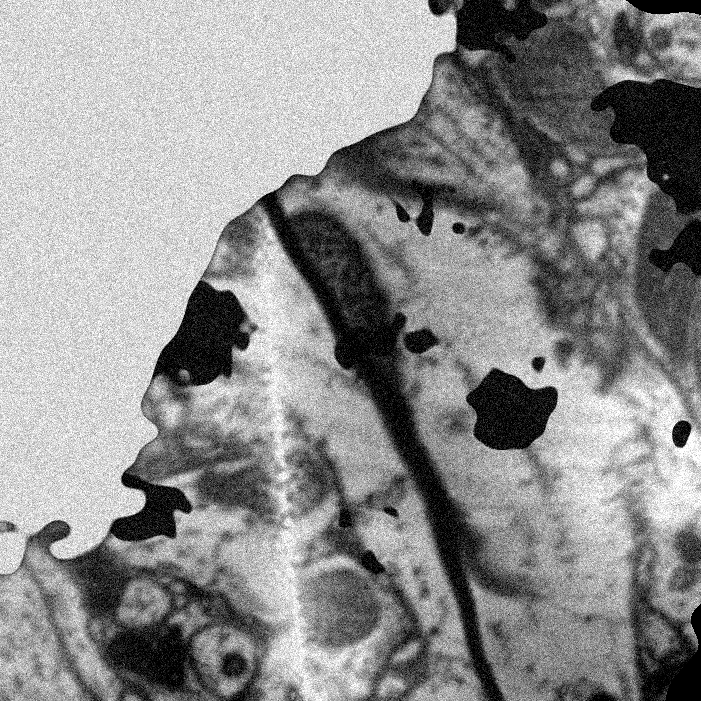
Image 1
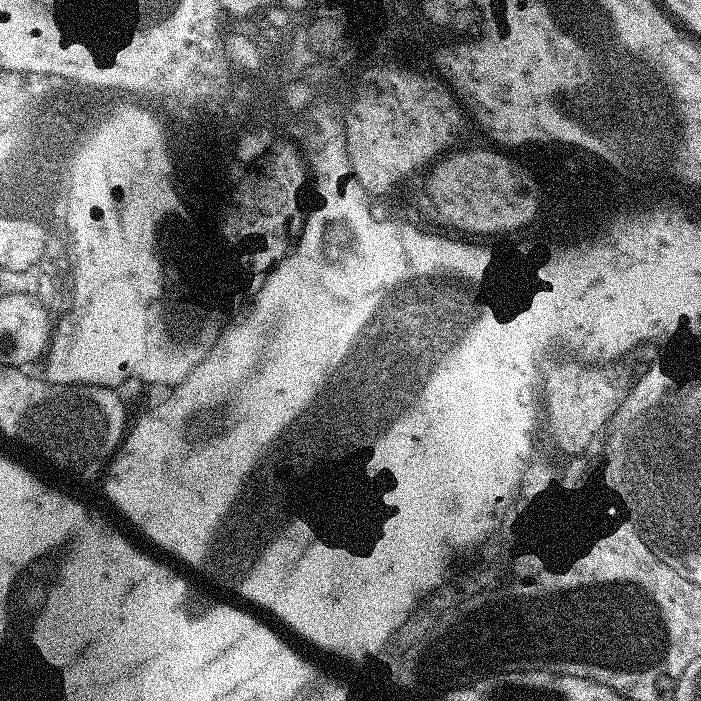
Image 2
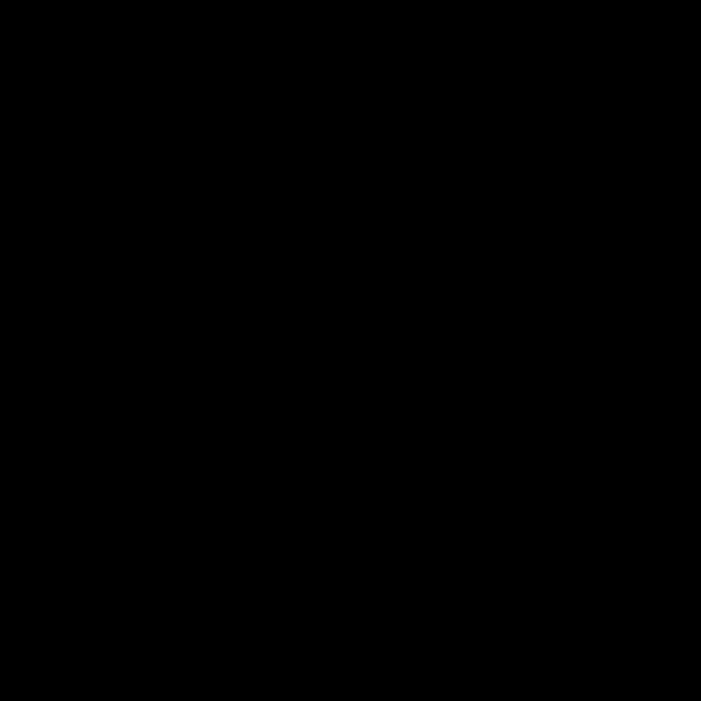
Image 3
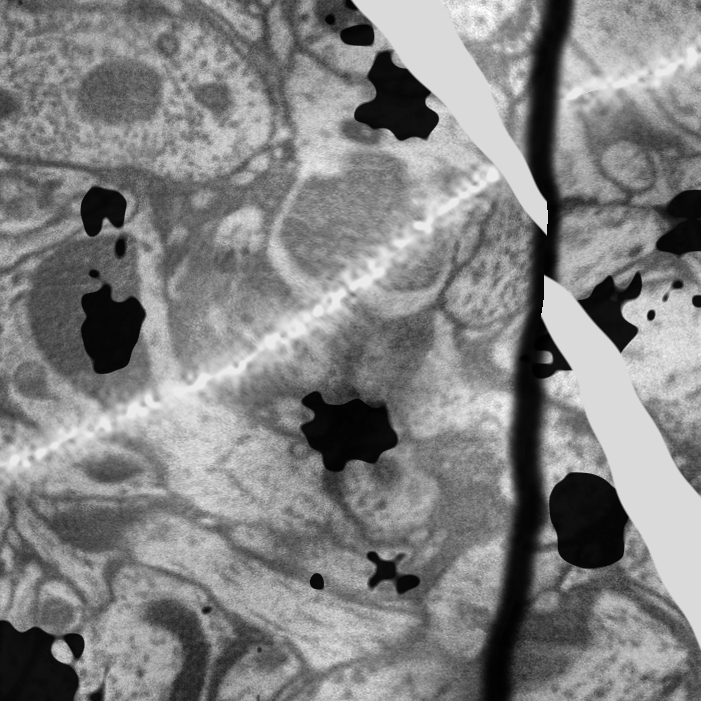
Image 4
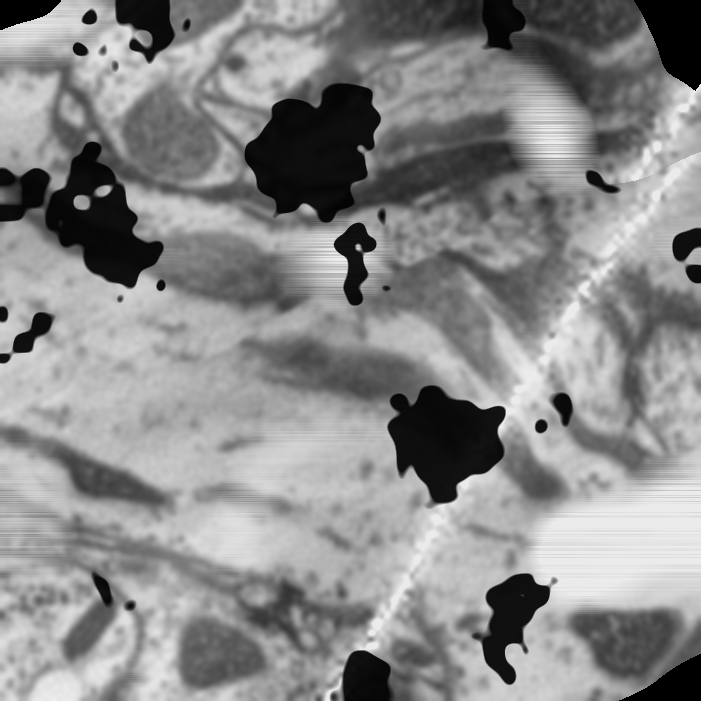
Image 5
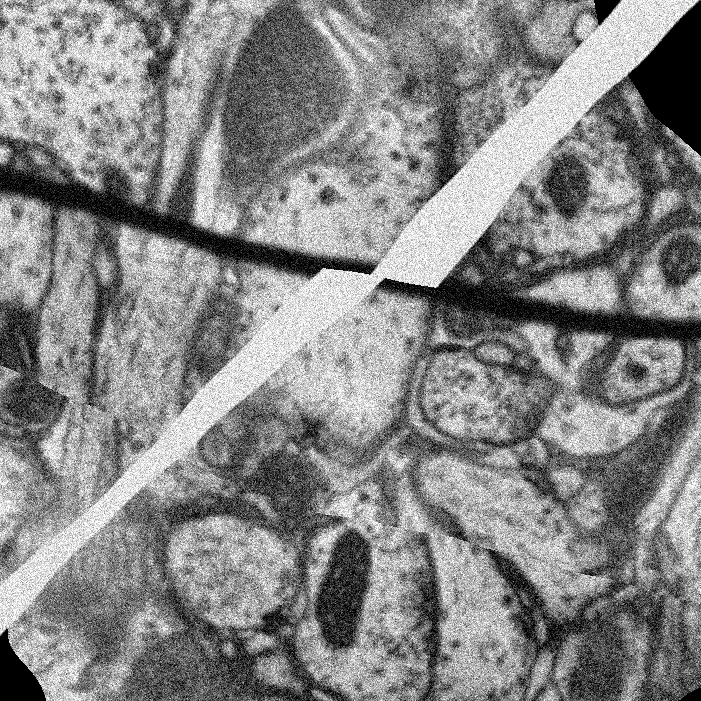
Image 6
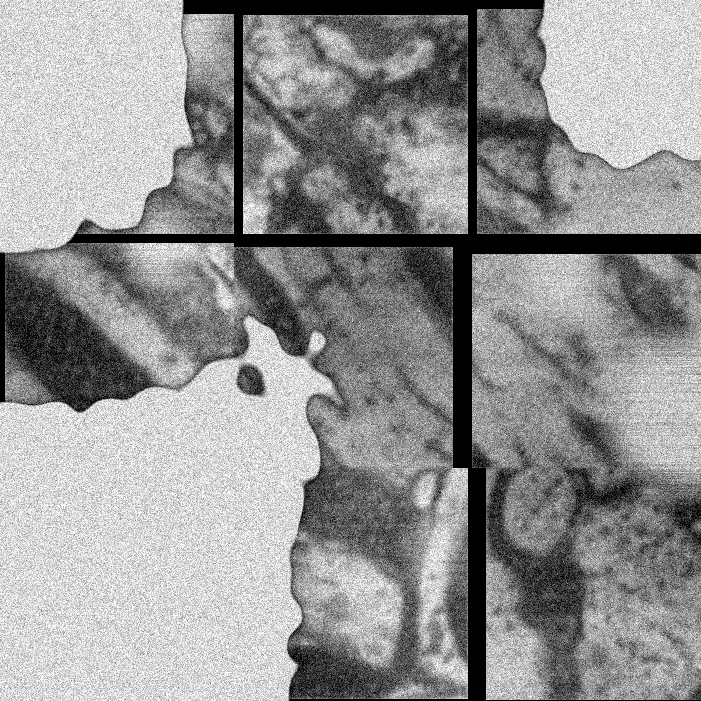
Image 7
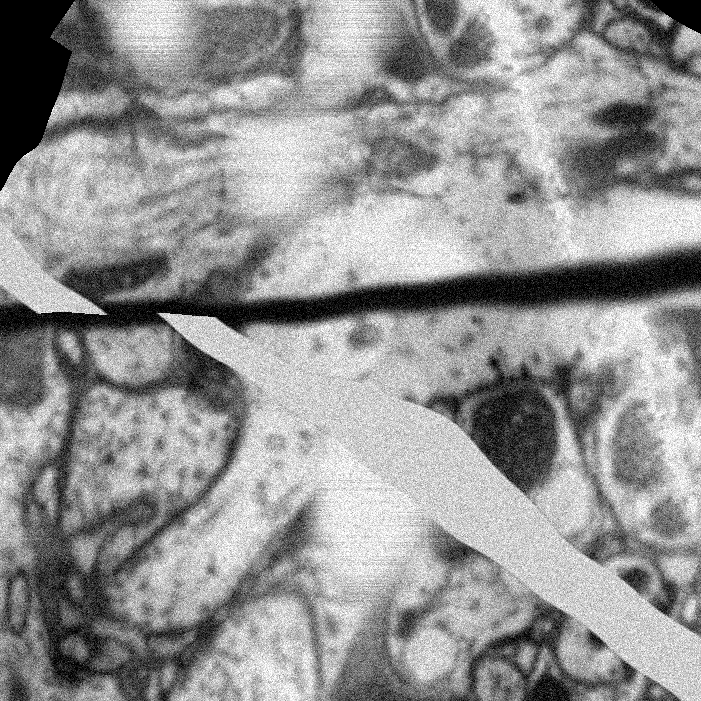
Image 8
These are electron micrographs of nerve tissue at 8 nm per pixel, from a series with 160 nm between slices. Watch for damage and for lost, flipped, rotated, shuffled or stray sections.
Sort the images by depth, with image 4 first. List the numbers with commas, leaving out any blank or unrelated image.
4, 6, 8, 1, 2, 7, 5

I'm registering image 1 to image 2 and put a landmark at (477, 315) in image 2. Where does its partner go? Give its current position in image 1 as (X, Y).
(336, 216)

